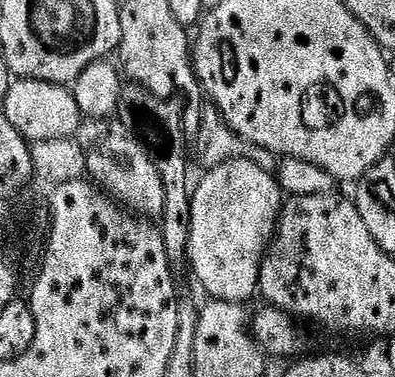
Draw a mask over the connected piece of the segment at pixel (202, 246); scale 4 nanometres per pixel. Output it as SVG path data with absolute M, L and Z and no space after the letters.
M234 157L232 161L221 161L201 182L196 182L195 188L191 193L191 219L189 220L189 256L187 265L193 268L193 273L197 276L197 281L203 288L209 292L210 298L218 301L240 301L242 303L249 302L251 297L257 297L259 286L261 284L261 260L265 257L265 250L269 248L269 242L273 240L273 234L277 232L277 218L281 215L281 207L283 204L283 194L281 184L277 181L276 176L267 171L263 171L263 167L255 167L255 163L251 163L242 157Z

